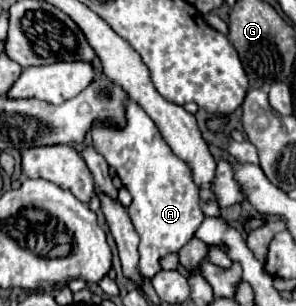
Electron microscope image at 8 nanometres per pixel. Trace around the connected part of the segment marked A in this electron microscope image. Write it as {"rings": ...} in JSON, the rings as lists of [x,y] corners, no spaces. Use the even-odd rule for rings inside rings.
{"rings":[[[127,99],[125,103],[125,125],[117,127],[115,123],[111,123],[109,127],[95,123],[91,129],[93,135],[93,145],[95,149],[107,159],[109,167],[113,167],[119,175],[119,179],[123,181],[123,185],[127,187],[127,191],[131,193],[133,201],[129,205],[129,217],[139,233],[139,273],[153,279],[159,271],[161,271],[161,259],[169,253],[179,253],[179,249],[195,235],[197,227],[203,223],[205,215],[201,213],[199,207],[199,191],[197,185],[191,181],[191,171],[187,167],[187,163],[183,163],[167,145],[167,141],[163,139],[161,131],[155,127],[153,119],[133,101]]]}

